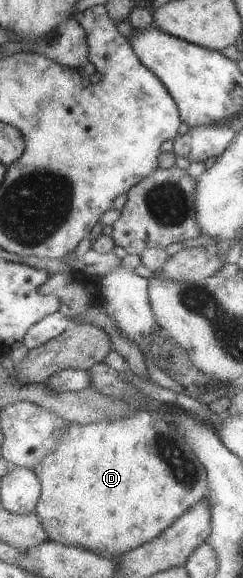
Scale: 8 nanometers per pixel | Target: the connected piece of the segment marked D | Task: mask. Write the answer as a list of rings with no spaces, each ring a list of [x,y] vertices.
[[[133,408],[129,413],[123,413],[119,417],[105,417],[105,419],[97,419],[97,421],[86,423],[67,422],[67,425],[61,427],[61,431],[59,431],[55,447],[49,453],[45,453],[45,456],[37,461],[37,465],[33,465],[33,473],[37,475],[40,484],[40,493],[34,511],[37,513],[41,525],[43,525],[46,537],[49,537],[50,541],[62,545],[77,545],[77,547],[83,547],[83,549],[93,549],[97,553],[111,555],[111,557],[124,555],[154,539],[169,525],[172,525],[173,521],[181,516],[181,513],[184,513],[191,505],[204,498],[207,490],[205,469],[199,463],[199,459],[193,457],[189,445],[185,445],[179,429],[175,429],[171,423],[160,419],[155,412],[141,408]]]

